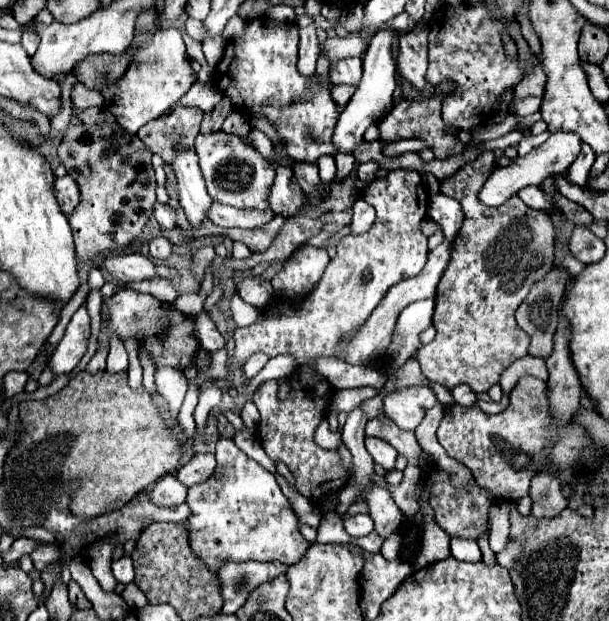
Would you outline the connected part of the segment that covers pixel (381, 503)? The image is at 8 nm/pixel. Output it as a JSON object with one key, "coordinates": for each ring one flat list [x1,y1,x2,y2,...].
{"coordinates":[[373,483,367,487,367,491,363,491,363,501,367,503,369,515,375,521,375,533,387,539,403,521,403,513,395,505,389,489]]}

